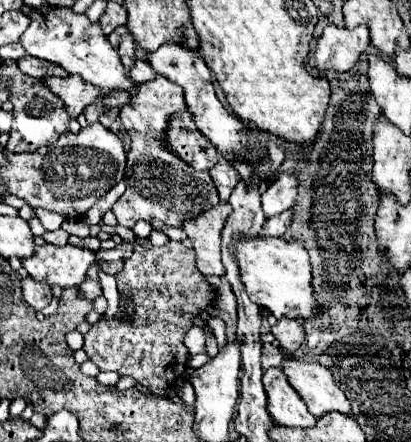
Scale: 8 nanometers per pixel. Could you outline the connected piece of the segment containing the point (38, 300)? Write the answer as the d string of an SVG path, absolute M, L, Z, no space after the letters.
M25 277L21 281L21 287L23 287L23 297L25 301L35 309L35 311L41 311L43 307L47 307L53 299L51 295L51 287L45 283L45 281L35 281L31 277Z

